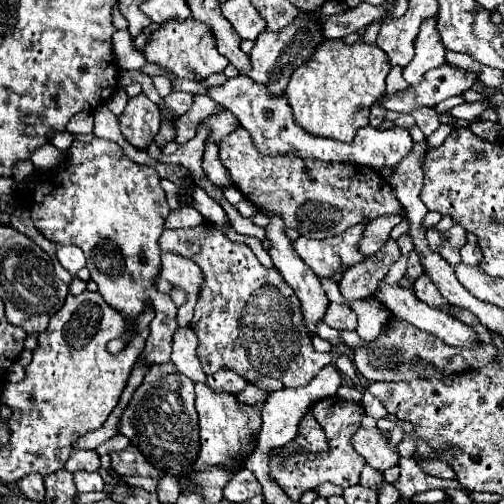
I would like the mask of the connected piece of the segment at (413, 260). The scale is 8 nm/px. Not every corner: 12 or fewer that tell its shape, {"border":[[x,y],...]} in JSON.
{"border":[[411,251],[407,259],[407,281],[425,275],[419,251]]}

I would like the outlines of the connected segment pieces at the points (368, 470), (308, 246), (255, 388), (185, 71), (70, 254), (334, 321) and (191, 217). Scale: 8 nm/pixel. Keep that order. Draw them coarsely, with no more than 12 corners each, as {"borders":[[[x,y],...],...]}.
{"borders":[[[365,465],[359,483],[363,487],[379,485],[381,473]],[[367,219],[337,237],[299,237],[293,247],[319,279],[365,261]],[[257,383],[235,395],[245,405],[265,403],[269,391],[263,391]],[[161,23],[143,53],[175,77],[205,79],[229,61],[211,27]],[[75,245],[59,247],[57,259],[71,275],[85,267],[85,255]],[[331,303],[323,321],[337,331],[357,329],[349,307]],[[191,205],[165,219],[167,229],[203,225],[207,219]]]}

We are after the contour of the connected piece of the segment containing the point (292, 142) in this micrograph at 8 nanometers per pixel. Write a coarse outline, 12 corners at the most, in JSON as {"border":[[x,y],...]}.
{"border":[[247,75],[207,87],[261,155],[355,163],[375,171],[413,147],[401,127],[367,125],[353,143],[313,137],[285,95]]}

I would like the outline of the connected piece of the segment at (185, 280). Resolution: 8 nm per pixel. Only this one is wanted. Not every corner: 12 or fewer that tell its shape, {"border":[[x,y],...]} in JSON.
{"border":[[161,255],[161,277],[187,295],[177,323],[187,327],[203,287],[203,271],[179,255]]}

